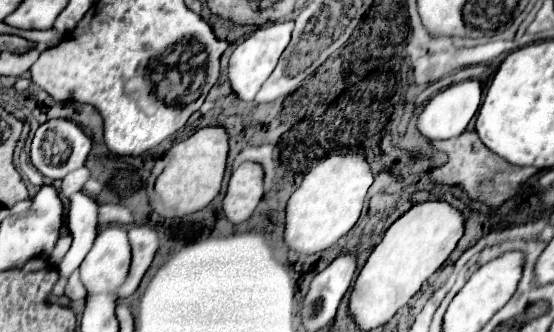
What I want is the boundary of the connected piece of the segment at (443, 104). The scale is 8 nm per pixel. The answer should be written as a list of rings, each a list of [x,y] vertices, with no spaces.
[[[478,80],[458,82],[458,84],[448,86],[442,92],[438,92],[432,100],[426,102],[424,110],[420,112],[420,116],[416,120],[418,132],[428,140],[446,140],[446,138],[460,136],[480,106],[480,94],[482,94],[482,84]]]

